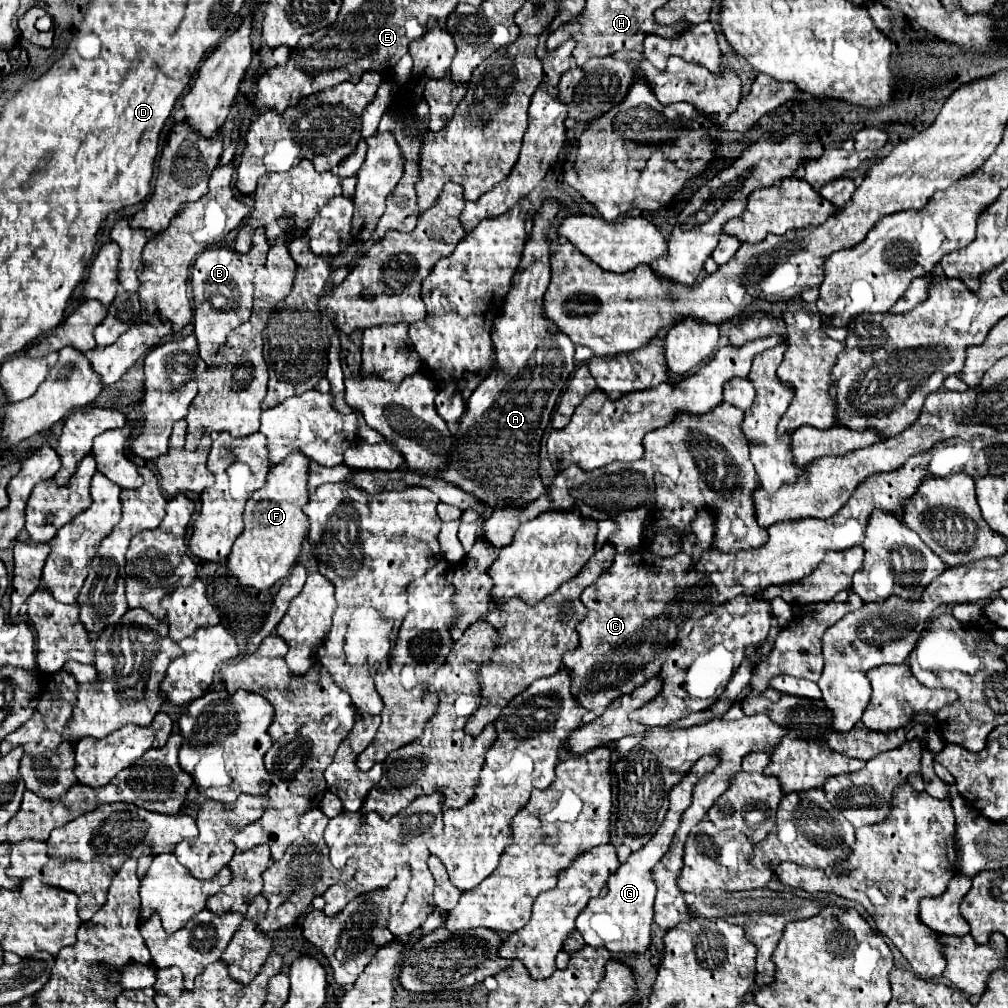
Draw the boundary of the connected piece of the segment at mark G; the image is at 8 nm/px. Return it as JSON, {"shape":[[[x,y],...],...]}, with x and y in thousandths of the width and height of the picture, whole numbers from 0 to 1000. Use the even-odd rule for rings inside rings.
{"shape":[[[698,749],[688,757],[688,761],[677,771],[675,777],[671,777],[663,789],[665,793],[665,803],[653,820],[653,824],[645,830],[645,834],[631,846],[627,846],[621,856],[615,858],[615,862],[605,868],[601,880],[603,886],[595,892],[585,892],[583,898],[577,902],[577,906],[571,912],[571,922],[577,926],[581,938],[587,939],[601,939],[607,945],[639,945],[645,938],[645,922],[647,922],[647,912],[649,912],[649,890],[651,890],[651,876],[647,870],[649,858],[659,850],[663,844],[669,824],[675,818],[677,807],[685,801],[687,797],[687,785],[688,779],[698,773],[710,759],[714,757],[712,749]]]}

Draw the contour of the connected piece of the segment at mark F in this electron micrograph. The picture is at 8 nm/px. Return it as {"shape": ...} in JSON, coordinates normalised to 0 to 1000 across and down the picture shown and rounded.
{"shape":[[[292,447],[288,453],[284,453],[280,459],[268,465],[264,483],[260,483],[246,495],[242,507],[242,527],[234,535],[230,549],[226,553],[226,564],[228,564],[226,570],[234,572],[238,580],[250,580],[262,586],[270,582],[276,574],[284,572],[288,564],[296,559],[296,553],[300,549],[300,539],[302,535],[306,535],[306,523],[308,523],[308,517],[300,507],[300,503],[306,499],[306,467],[308,467],[308,455],[300,447]]]}

